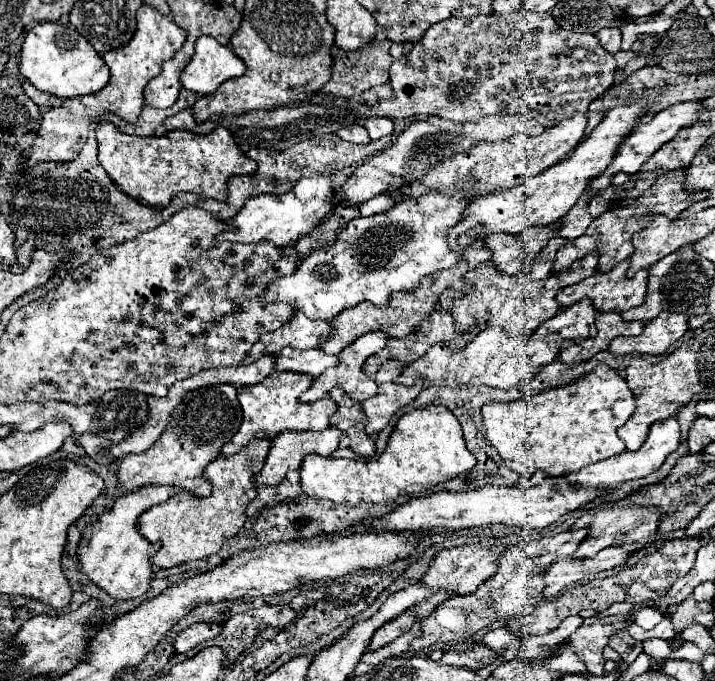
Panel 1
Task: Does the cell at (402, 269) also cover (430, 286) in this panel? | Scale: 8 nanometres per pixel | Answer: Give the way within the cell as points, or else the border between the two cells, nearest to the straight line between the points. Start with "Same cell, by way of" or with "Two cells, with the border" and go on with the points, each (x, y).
Two cells, with the border (360, 304), (367, 302), (372, 303), (375, 307), (388, 307), (389, 301), (395, 293), (417, 290), (425, 277), (450, 269), (469, 248)

